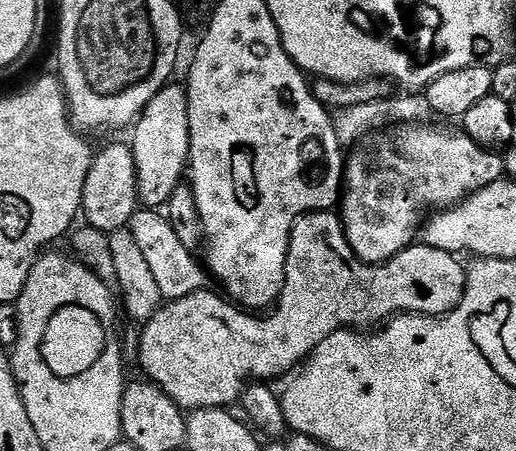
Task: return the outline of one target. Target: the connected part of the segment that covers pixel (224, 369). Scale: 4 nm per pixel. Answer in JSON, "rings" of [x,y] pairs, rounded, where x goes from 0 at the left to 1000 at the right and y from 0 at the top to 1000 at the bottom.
{"rings":[[[649,468],[589,472],[572,488],[556,576],[548,652],[531,678],[533,696],[512,712],[500,712],[494,705],[500,701],[465,690],[453,674],[438,676],[422,647],[388,645],[355,663],[322,670],[293,712],[275,723],[269,800],[287,827],[279,829],[318,863],[349,907],[376,911],[448,902],[475,869],[471,845],[492,840],[502,849],[525,849],[531,836],[560,825],[578,800],[593,803],[628,752],[659,729],[719,734],[725,721],[740,723],[775,698],[864,703],[893,672],[905,643],[905,596],[890,581],[895,576],[880,561],[831,548],[824,539],[791,543],[744,585],[711,588],[696,576],[672,537],[659,475]]]}

